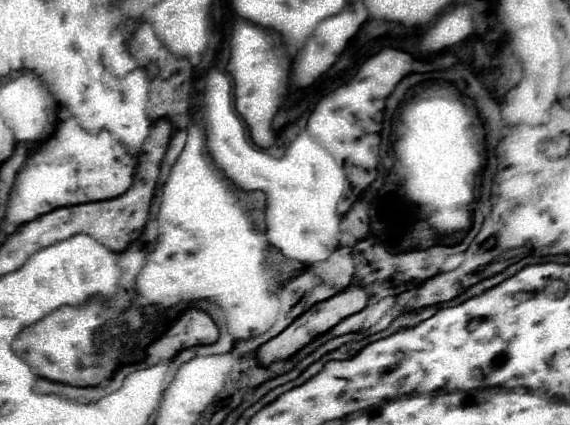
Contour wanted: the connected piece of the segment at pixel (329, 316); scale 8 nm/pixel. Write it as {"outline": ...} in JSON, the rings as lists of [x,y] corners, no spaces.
{"outline":[[[349,286],[347,290],[331,296],[329,300],[315,304],[311,310],[307,310],[305,314],[301,314],[291,326],[287,326],[279,336],[271,338],[269,342],[265,342],[265,344],[257,350],[257,360],[259,360],[259,364],[261,364],[261,366],[271,366],[273,362],[291,358],[291,356],[297,354],[303,346],[307,346],[311,340],[315,340],[319,334],[325,334],[327,330],[331,330],[333,326],[337,326],[337,324],[339,324],[341,320],[345,320],[347,316],[361,312],[365,306],[367,306],[367,294],[365,294],[365,290],[361,290],[361,286]]]}

